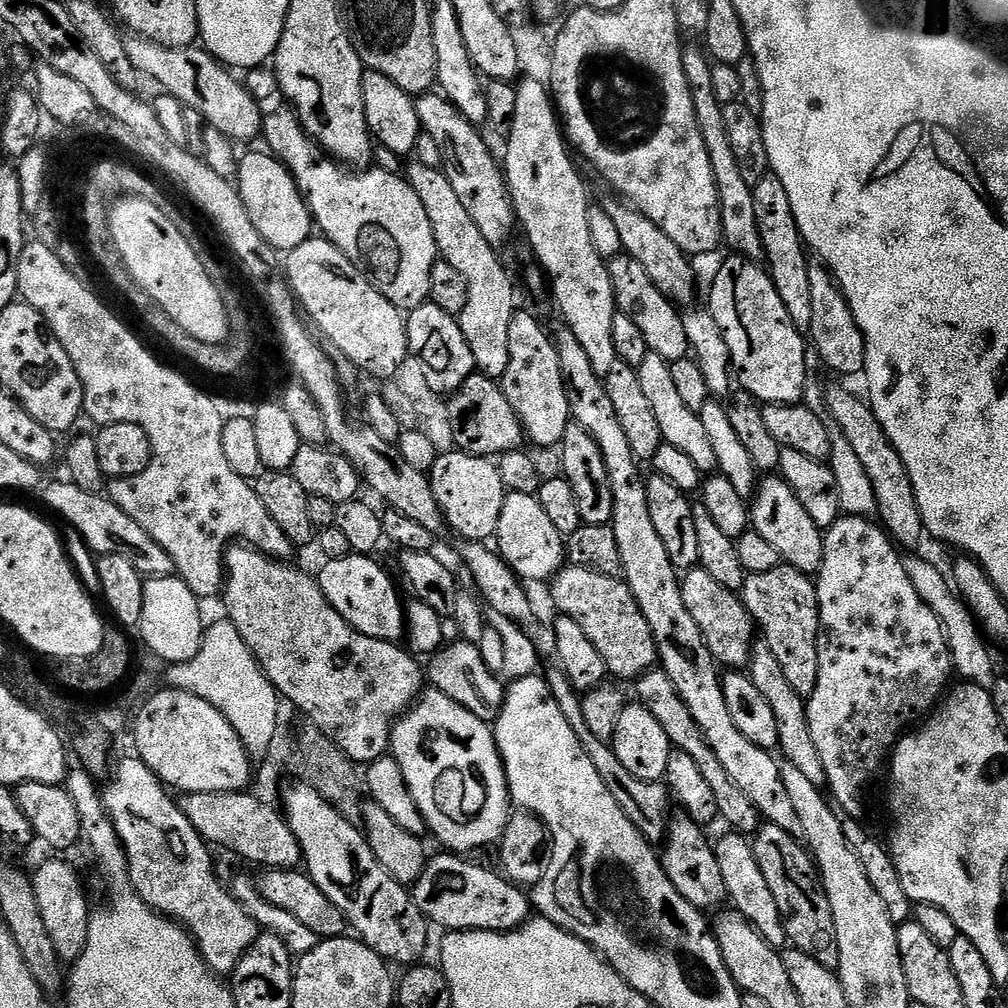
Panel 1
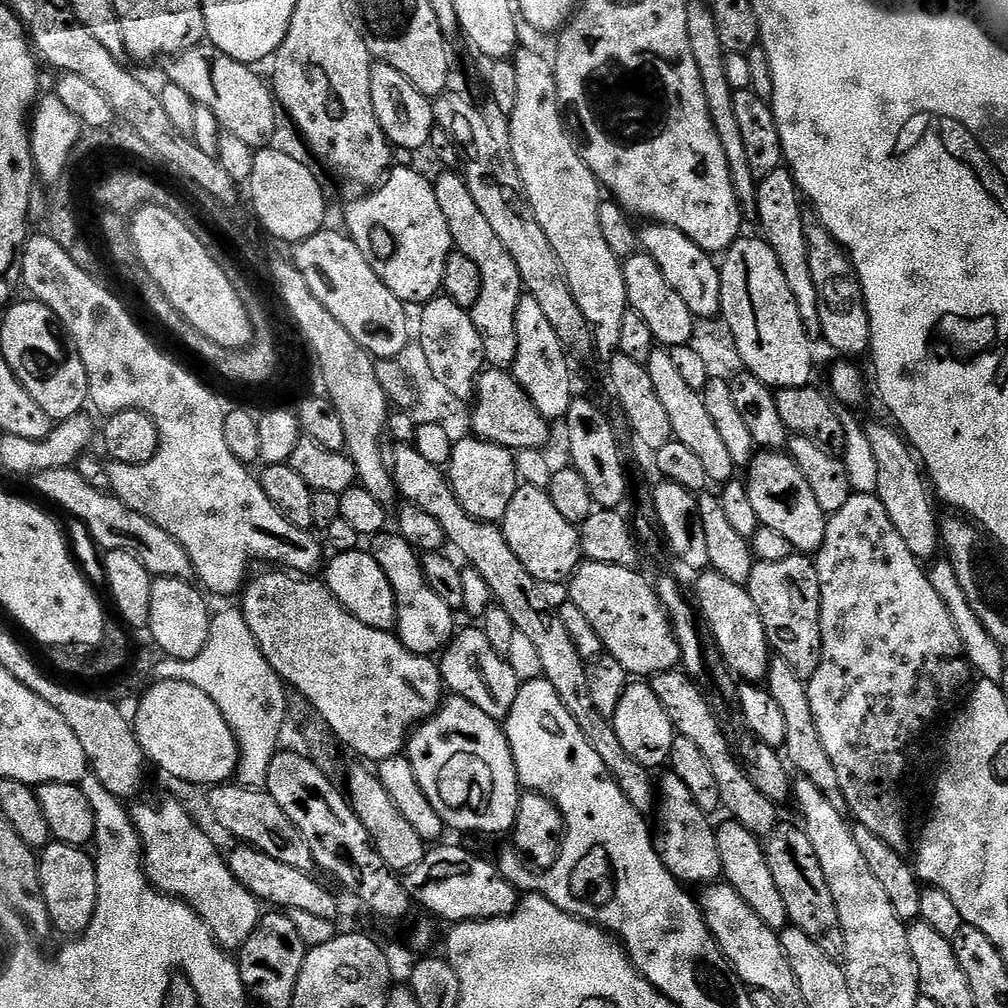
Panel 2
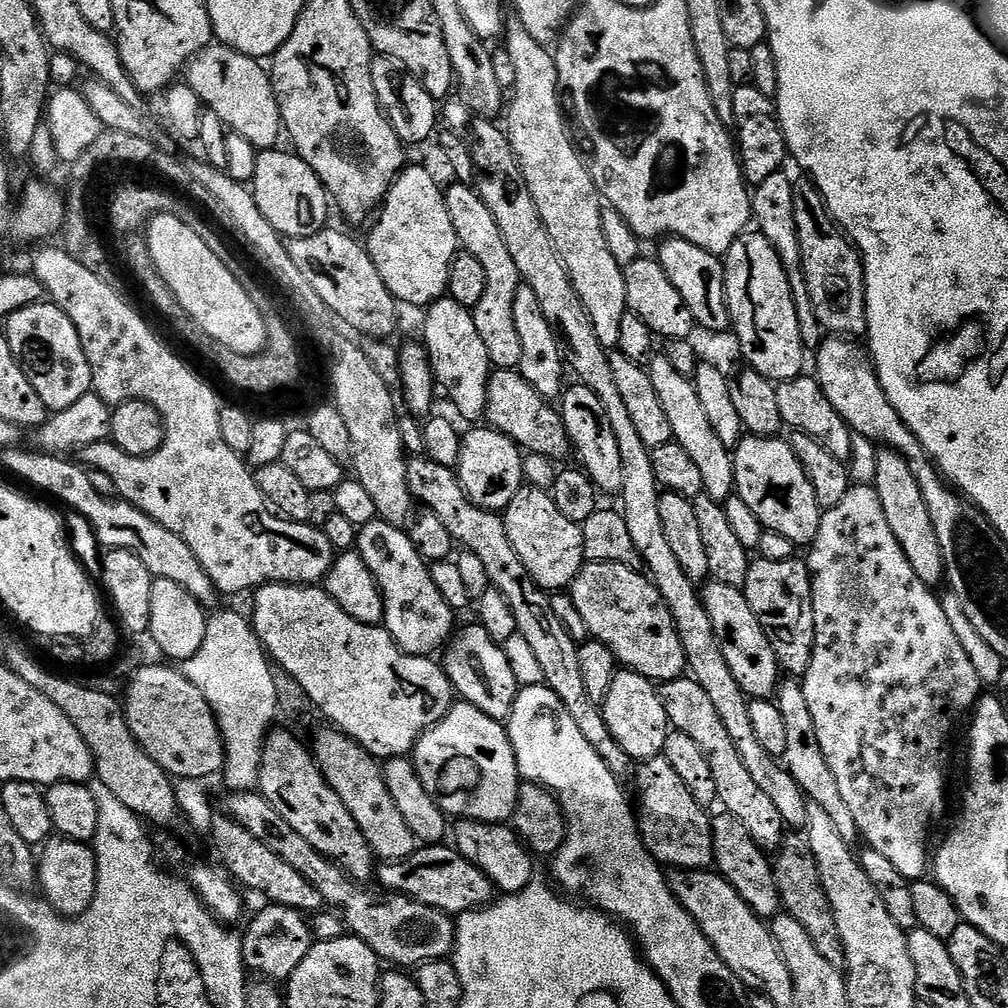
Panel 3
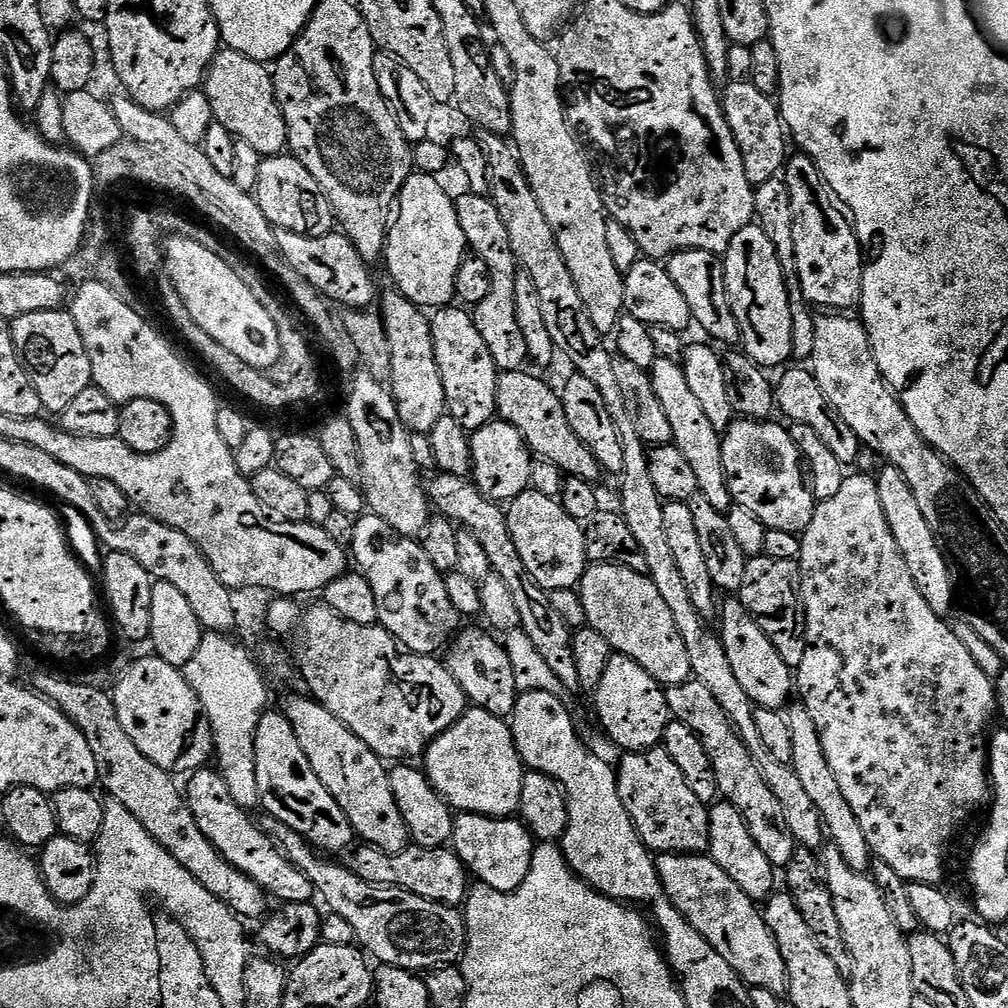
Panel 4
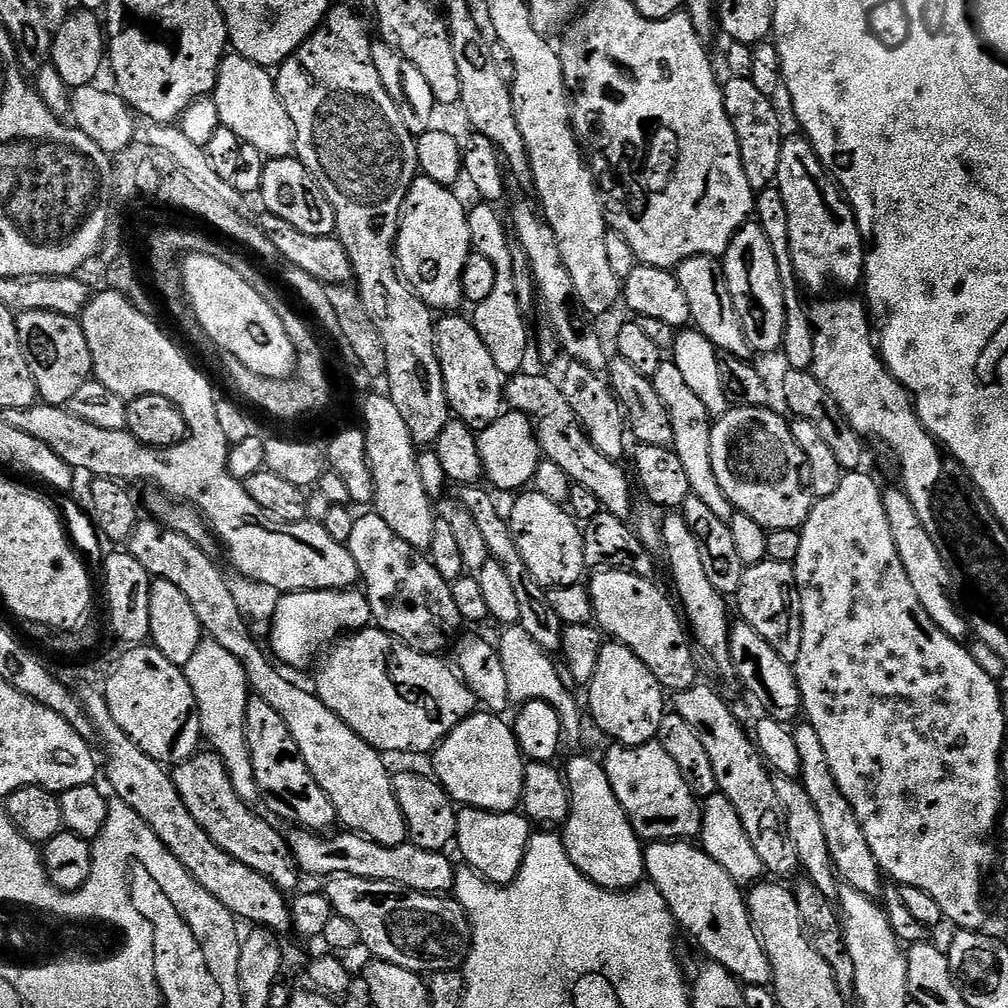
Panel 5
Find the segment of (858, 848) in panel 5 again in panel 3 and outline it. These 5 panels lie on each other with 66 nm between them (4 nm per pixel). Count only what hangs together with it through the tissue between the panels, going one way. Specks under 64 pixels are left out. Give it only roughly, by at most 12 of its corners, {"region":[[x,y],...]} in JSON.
{"region":[[783,679],[783,767],[849,845],[854,814],[818,746],[803,685]]}

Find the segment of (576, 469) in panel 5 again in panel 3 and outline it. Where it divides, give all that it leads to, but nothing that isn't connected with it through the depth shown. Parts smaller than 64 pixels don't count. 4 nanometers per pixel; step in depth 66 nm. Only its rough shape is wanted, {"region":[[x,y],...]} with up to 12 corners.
{"region":[[519,371],[489,375],[484,420],[525,453],[573,451],[559,411]]}

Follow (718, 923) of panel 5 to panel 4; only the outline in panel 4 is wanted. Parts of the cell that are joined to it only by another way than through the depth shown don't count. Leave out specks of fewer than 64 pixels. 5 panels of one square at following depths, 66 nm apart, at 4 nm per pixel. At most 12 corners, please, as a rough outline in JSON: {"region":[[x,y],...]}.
{"region":[[707,854],[655,857],[668,901],[745,985],[788,995],[761,909]]}

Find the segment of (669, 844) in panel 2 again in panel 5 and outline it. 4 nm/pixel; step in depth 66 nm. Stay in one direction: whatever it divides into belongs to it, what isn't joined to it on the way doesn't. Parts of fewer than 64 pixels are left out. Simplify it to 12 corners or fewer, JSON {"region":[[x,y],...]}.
{"region":[[613,743],[606,778],[641,841],[703,833],[660,743]]}

